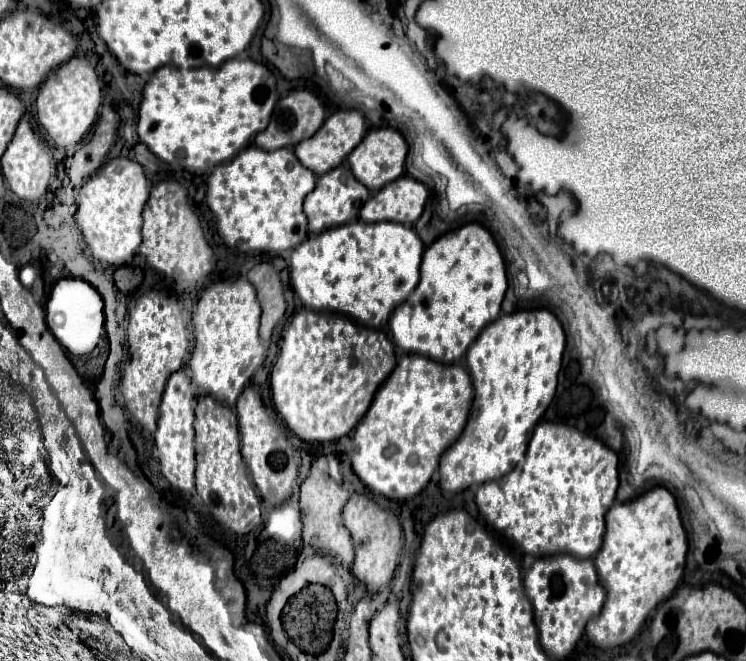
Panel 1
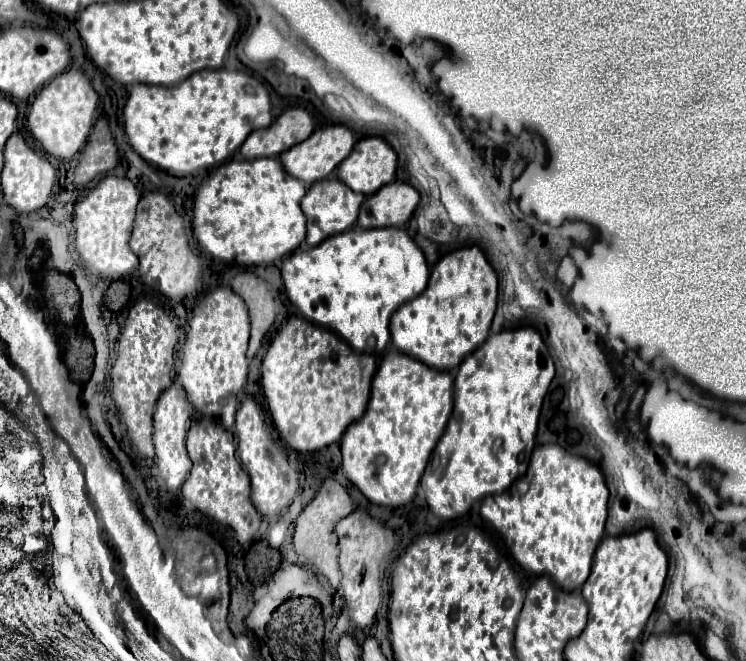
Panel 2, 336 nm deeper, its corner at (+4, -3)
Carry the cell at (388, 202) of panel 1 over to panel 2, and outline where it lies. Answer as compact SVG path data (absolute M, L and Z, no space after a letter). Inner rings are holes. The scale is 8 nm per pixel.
M388 183L384 189L368 197L358 215L358 227L376 229L376 227L402 227L412 217L420 201L418 191L408 183Z

